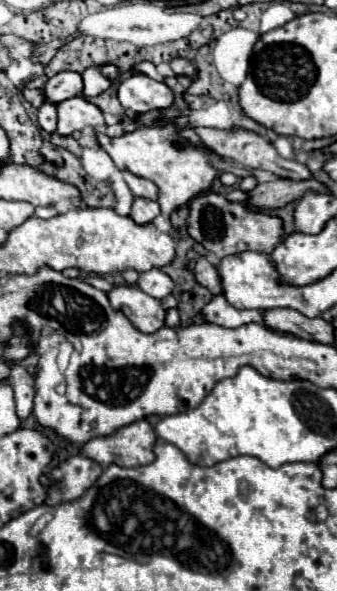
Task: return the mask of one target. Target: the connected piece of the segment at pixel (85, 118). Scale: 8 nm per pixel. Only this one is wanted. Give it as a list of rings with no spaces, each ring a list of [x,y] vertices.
[[[71,97],[69,101],[63,101],[61,105],[57,105],[57,115],[59,115],[57,133],[61,137],[69,137],[71,133],[81,131],[83,127],[89,125],[101,127],[105,123],[101,109],[89,103],[85,97]]]

